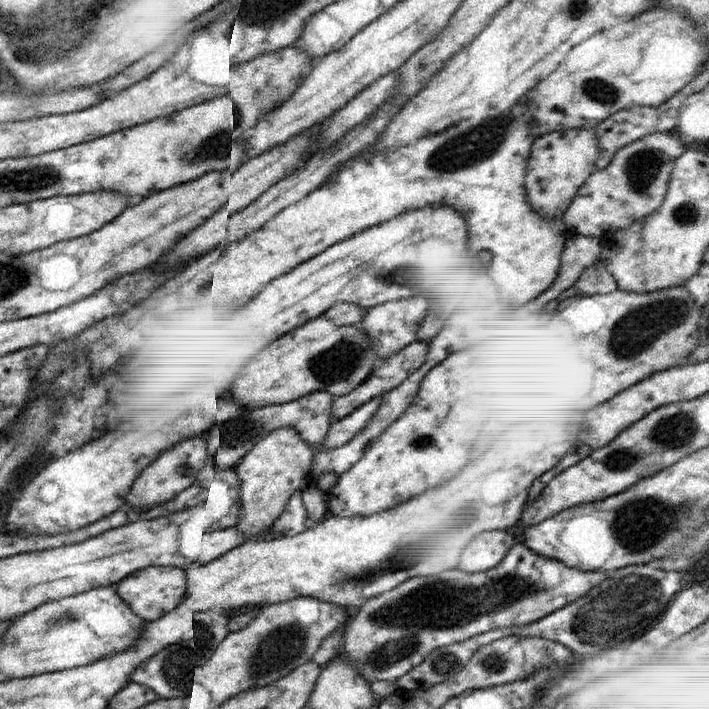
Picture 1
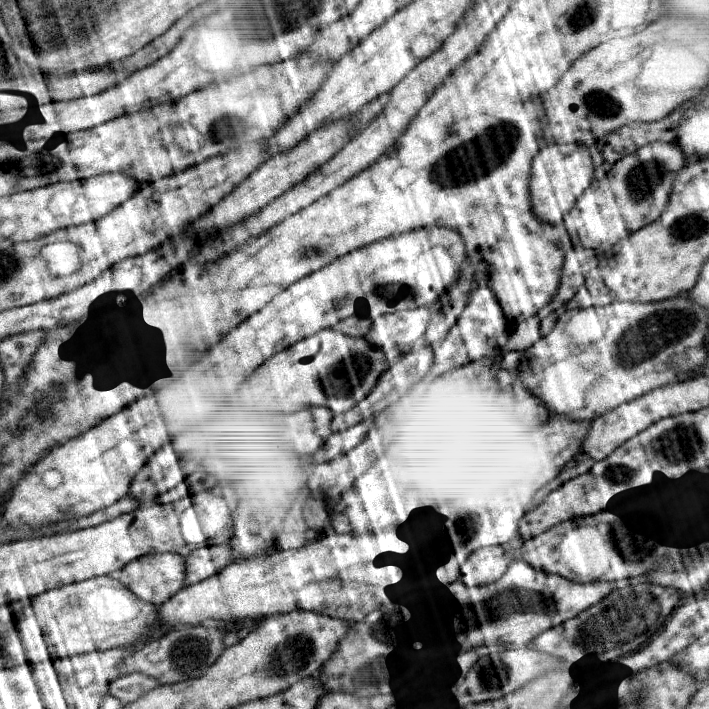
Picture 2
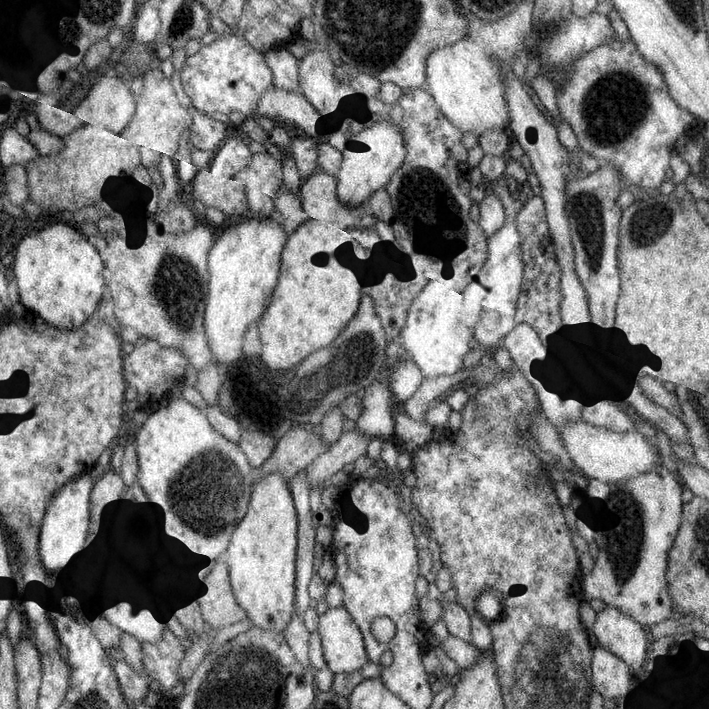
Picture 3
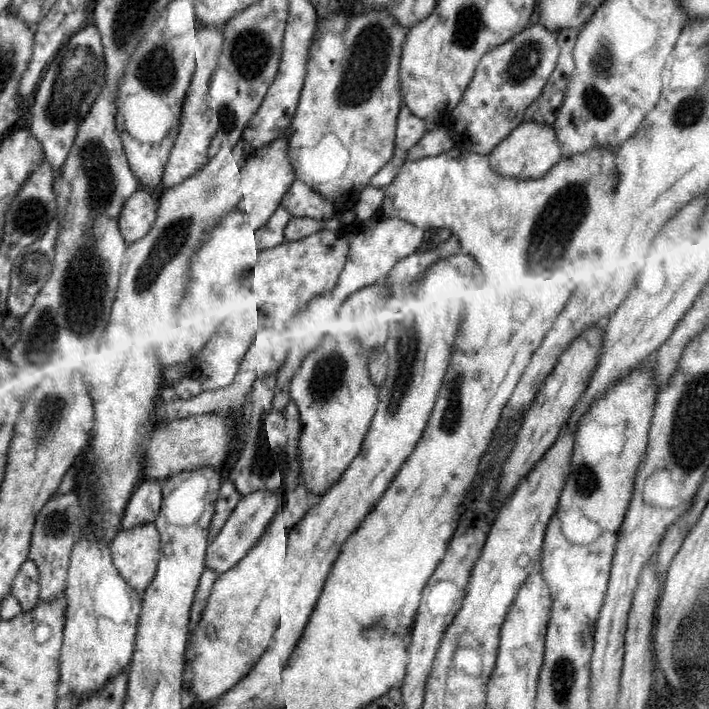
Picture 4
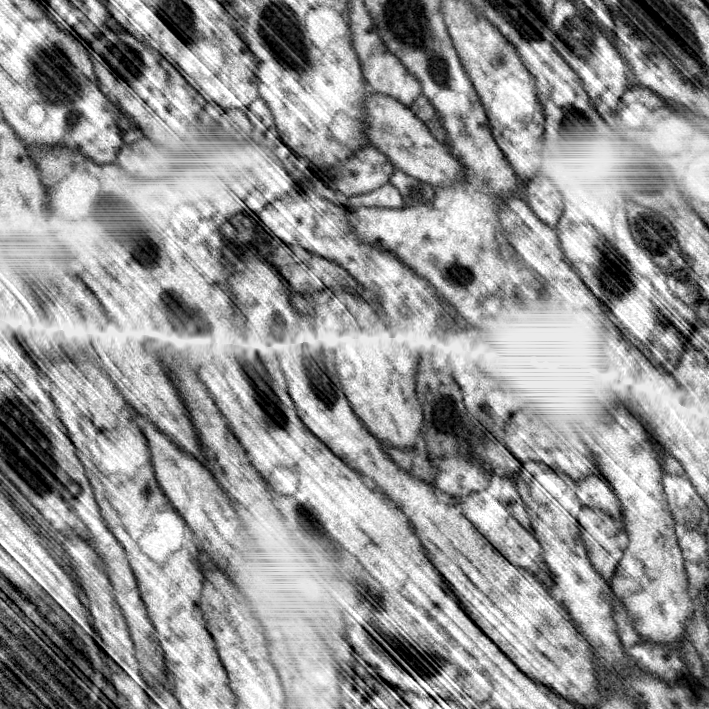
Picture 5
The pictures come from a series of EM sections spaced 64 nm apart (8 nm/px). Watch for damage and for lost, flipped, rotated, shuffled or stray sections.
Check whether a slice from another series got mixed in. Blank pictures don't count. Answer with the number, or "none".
3

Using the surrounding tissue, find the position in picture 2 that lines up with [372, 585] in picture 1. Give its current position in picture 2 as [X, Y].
[370, 599]

